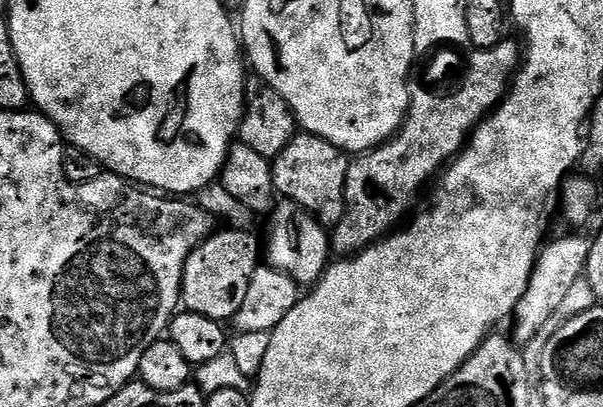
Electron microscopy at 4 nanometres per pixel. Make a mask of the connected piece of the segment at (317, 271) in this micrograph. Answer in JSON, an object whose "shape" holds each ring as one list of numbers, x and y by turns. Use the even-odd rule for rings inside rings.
{"shape":[[286,199,280,200,272,208,269,220,271,226,267,229,267,241,265,237,265,257,271,268,288,273,300,287,314,285,323,276,329,264,327,253,330,254,332,248,328,230,300,205]]}

